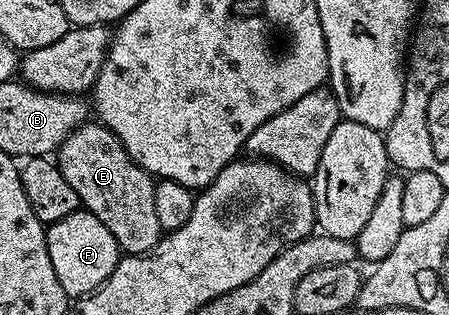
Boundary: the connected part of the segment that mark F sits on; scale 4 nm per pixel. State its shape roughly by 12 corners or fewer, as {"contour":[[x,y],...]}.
{"contour":[[84,209],[48,224],[45,240],[66,296],[90,295],[123,254]]}

